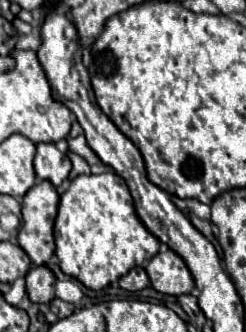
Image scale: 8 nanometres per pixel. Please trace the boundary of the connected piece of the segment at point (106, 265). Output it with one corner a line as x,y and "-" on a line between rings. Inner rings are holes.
116,172
78,176
70,182
70,188
60,196
54,238
60,270
90,290
106,288
160,250
160,240
138,218
130,190

